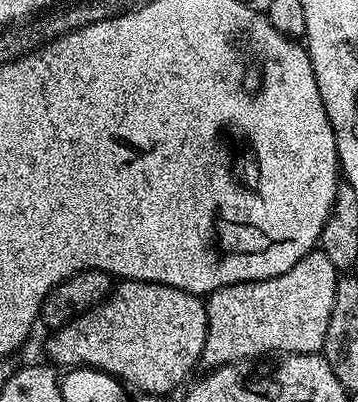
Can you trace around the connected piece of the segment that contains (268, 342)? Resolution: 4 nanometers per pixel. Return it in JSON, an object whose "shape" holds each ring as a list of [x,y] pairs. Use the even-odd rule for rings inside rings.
{"shape":[[[315,248],[309,250],[299,262],[288,268],[288,272],[280,276],[272,276],[268,280],[228,284],[224,288],[213,290],[205,299],[210,331],[204,344],[201,365],[206,368],[227,366],[233,362],[258,360],[275,352],[279,355],[319,353],[325,344],[325,331],[328,328],[329,316],[332,315],[339,277],[340,270],[333,266],[321,248]]]}

